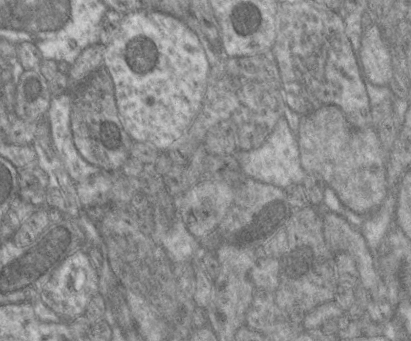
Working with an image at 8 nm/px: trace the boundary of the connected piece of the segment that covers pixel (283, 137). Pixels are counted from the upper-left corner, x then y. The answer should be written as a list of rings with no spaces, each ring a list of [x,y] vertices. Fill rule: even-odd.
[[[282,115],[266,141],[258,148],[239,150],[235,157],[246,178],[252,178],[262,183],[270,184],[284,190],[302,184],[307,173],[300,163],[300,152],[297,137],[291,131],[287,119]]]

